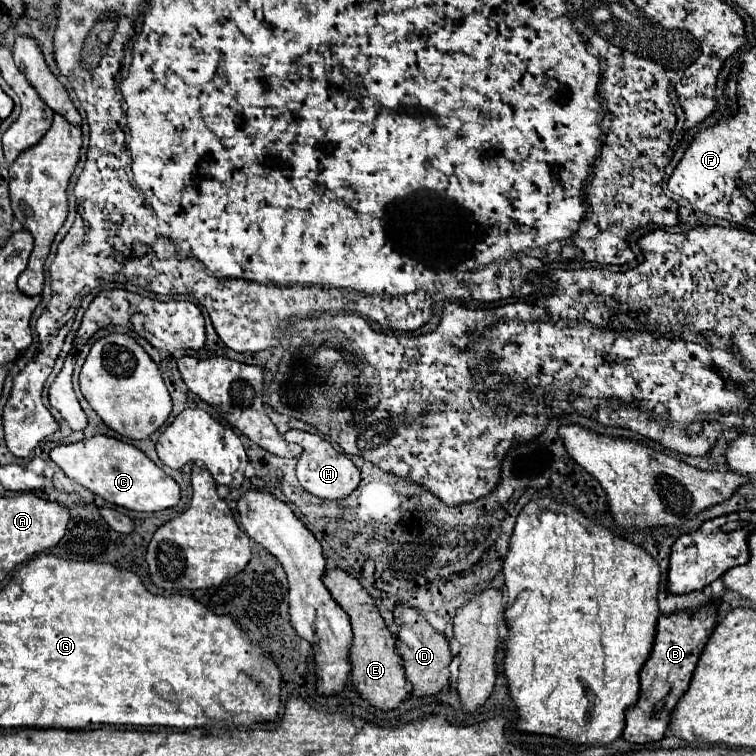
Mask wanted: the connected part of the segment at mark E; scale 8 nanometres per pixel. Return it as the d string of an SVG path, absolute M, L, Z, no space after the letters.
M327 569L325 587L329 589L329 593L337 601L337 605L351 617L353 635L355 635L353 645L351 645L353 687L369 705L373 705L381 711L399 707L409 695L405 669L403 669L403 661L395 653L395 637L391 635L383 617L379 615L379 609L375 607L373 597L359 585L357 579L353 579L351 575L347 575L341 569Z

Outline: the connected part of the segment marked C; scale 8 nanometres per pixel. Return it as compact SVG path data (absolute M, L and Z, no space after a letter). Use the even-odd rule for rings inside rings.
M95 435L79 443L59 445L51 451L49 457L63 469L69 479L77 481L91 493L103 497L105 501L117 507L141 513L155 513L175 507L179 503L179 485L163 469L159 469L143 451L119 439Z

